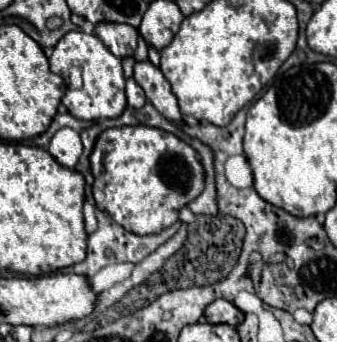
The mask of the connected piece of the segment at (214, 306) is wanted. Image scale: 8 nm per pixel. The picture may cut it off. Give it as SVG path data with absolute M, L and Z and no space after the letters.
M214 300L206 306L204 318L210 324L230 324L238 326L244 320L244 314L228 300Z

